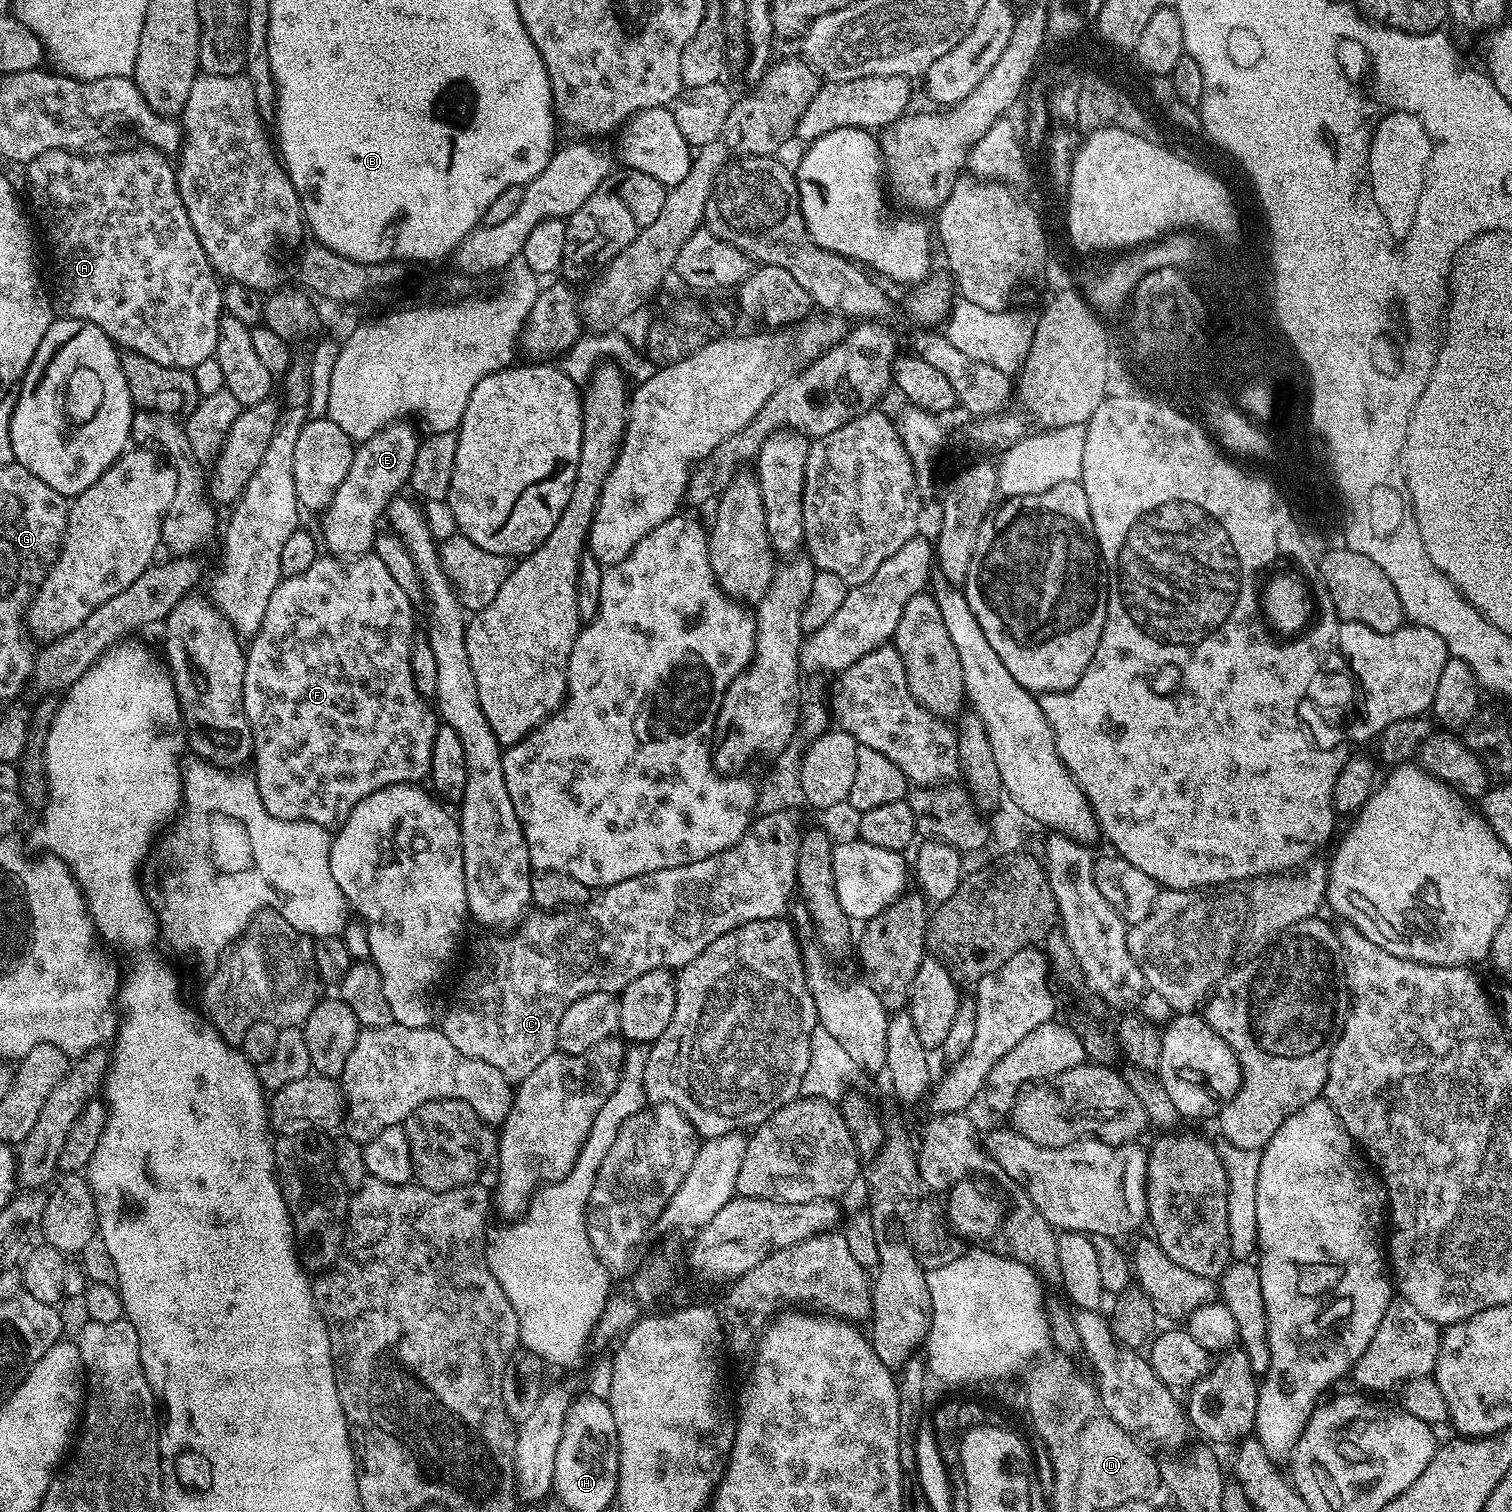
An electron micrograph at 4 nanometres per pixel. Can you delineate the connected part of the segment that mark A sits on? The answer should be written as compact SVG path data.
M140 142L137 148L120 148L117 152L104 152L101 156L84 156L88 154L81 154L79 151L65 150L63 148L49 148L40 153L38 156L31 157L30 163L27 165L28 168L28 200L32 203L32 208L36 211L36 220L40 223L40 228L44 231L44 236L48 239L48 244L52 247L52 260L56 263L56 288L60 291L60 304L58 300L58 308L60 308L65 317L69 320L89 320L94 326L98 326L108 337L112 340L113 344L116 345L117 349L127 350L129 353L141 356L147 360L153 360L158 362L162 366L170 366L171 368L187 368L189 370L196 370L199 364L204 364L213 359L216 354L216 347L218 346L218 334L220 333L220 318L222 313L225 311L224 306L224 295L222 291L221 281L218 279L218 273L213 268L212 263L208 260L206 250L202 250L202 242L198 242L198 234L194 234L194 226L190 226L190 218L186 214L186 206L182 202L180 197L180 185L176 183L176 168L174 167L167 155L162 152L159 148L153 147L152 145Z

